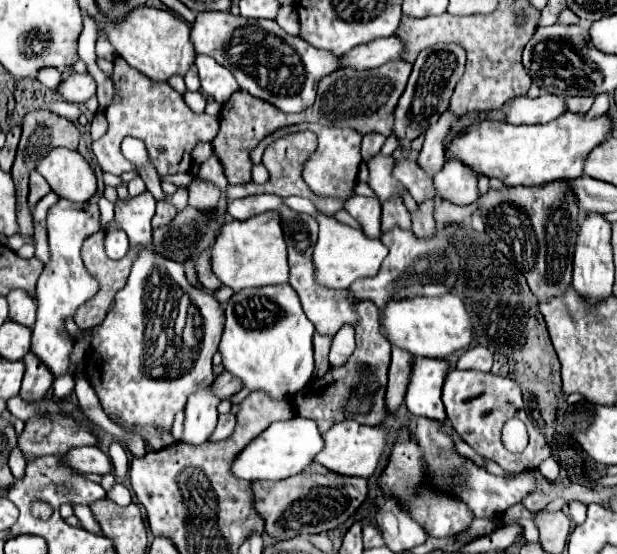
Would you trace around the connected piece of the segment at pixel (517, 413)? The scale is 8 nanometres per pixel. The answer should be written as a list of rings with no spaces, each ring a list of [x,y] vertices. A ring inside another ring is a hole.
[[[453,370],[453,372],[449,372],[445,386],[443,386],[443,404],[445,404],[447,418],[453,426],[453,430],[471,448],[475,448],[483,458],[497,462],[501,468],[505,468],[509,472],[535,470],[547,456],[551,456],[551,450],[547,450],[545,436],[533,426],[533,420],[525,412],[519,384],[511,378],[497,376],[491,372],[477,372],[477,370]],[[509,418],[519,418],[527,426],[529,444],[521,454],[513,454],[513,452],[505,450],[503,442],[501,442],[501,428]]]

